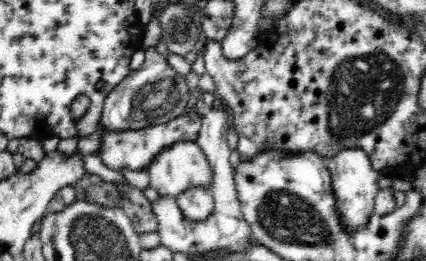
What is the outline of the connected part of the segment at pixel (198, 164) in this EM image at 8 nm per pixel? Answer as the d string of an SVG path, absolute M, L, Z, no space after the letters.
M175 142L169 149L165 149L159 157L155 157L155 161L147 169L150 186L155 188L163 197L175 197L192 187L212 189L213 170L211 170L209 163L209 159L197 142Z

